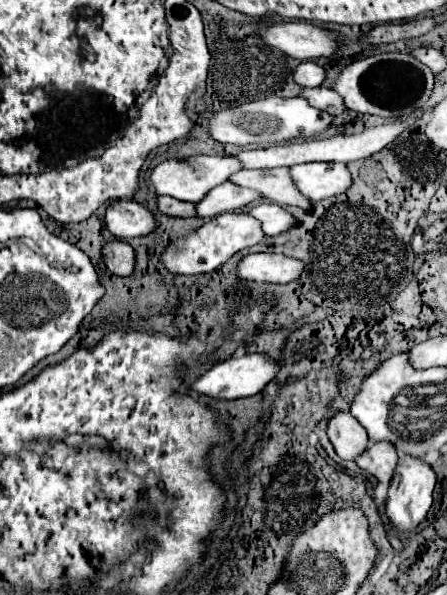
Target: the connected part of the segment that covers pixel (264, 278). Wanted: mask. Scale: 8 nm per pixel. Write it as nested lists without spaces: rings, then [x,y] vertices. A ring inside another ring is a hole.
[[[247,254],[237,268],[241,280],[255,282],[275,282],[287,284],[299,280],[303,274],[303,262],[289,258],[285,254]]]

